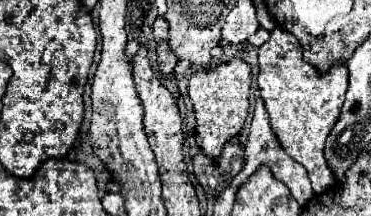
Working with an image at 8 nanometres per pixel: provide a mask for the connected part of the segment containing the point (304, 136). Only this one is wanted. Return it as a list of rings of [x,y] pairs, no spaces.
[[[283,27],[271,31],[271,39],[259,47],[259,91],[265,101],[265,109],[271,117],[271,127],[281,141],[283,149],[301,163],[313,183],[313,191],[327,191],[335,183],[335,175],[329,169],[323,147],[329,131],[337,123],[345,91],[347,91],[347,65],[335,63],[325,75],[305,63],[301,57],[301,43]]]

